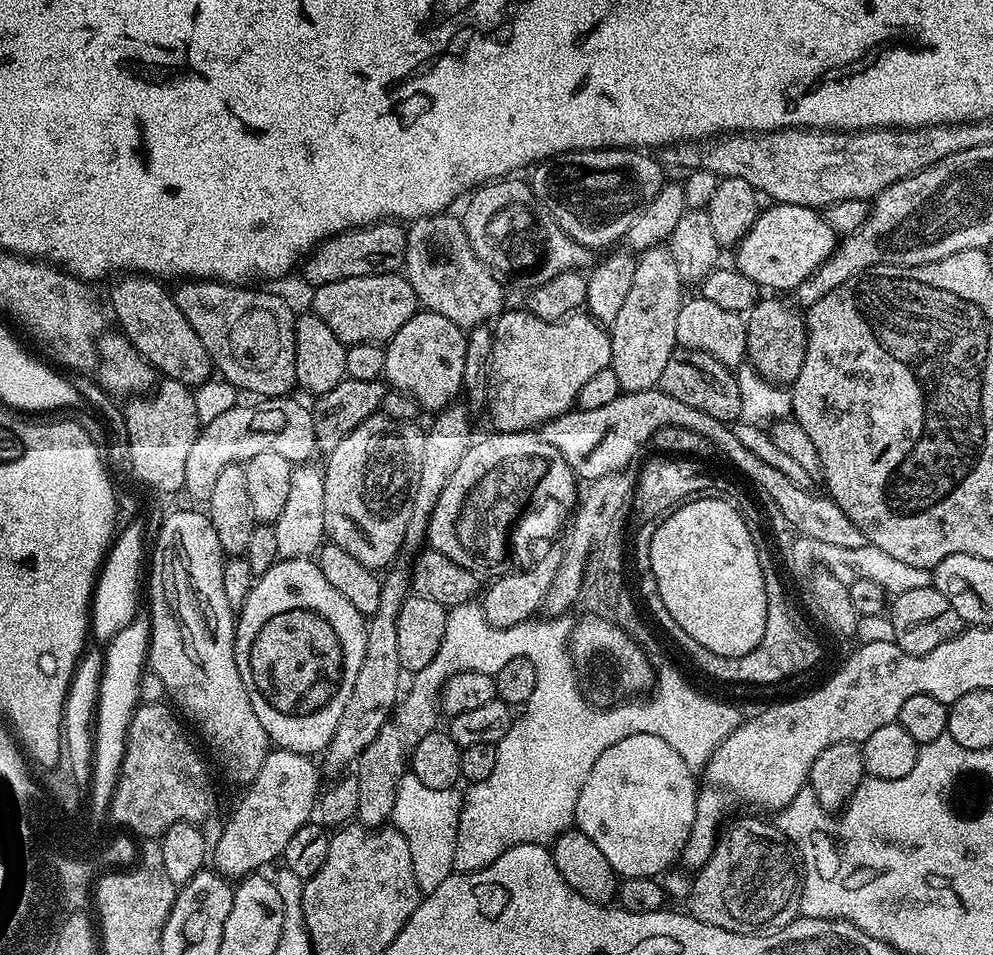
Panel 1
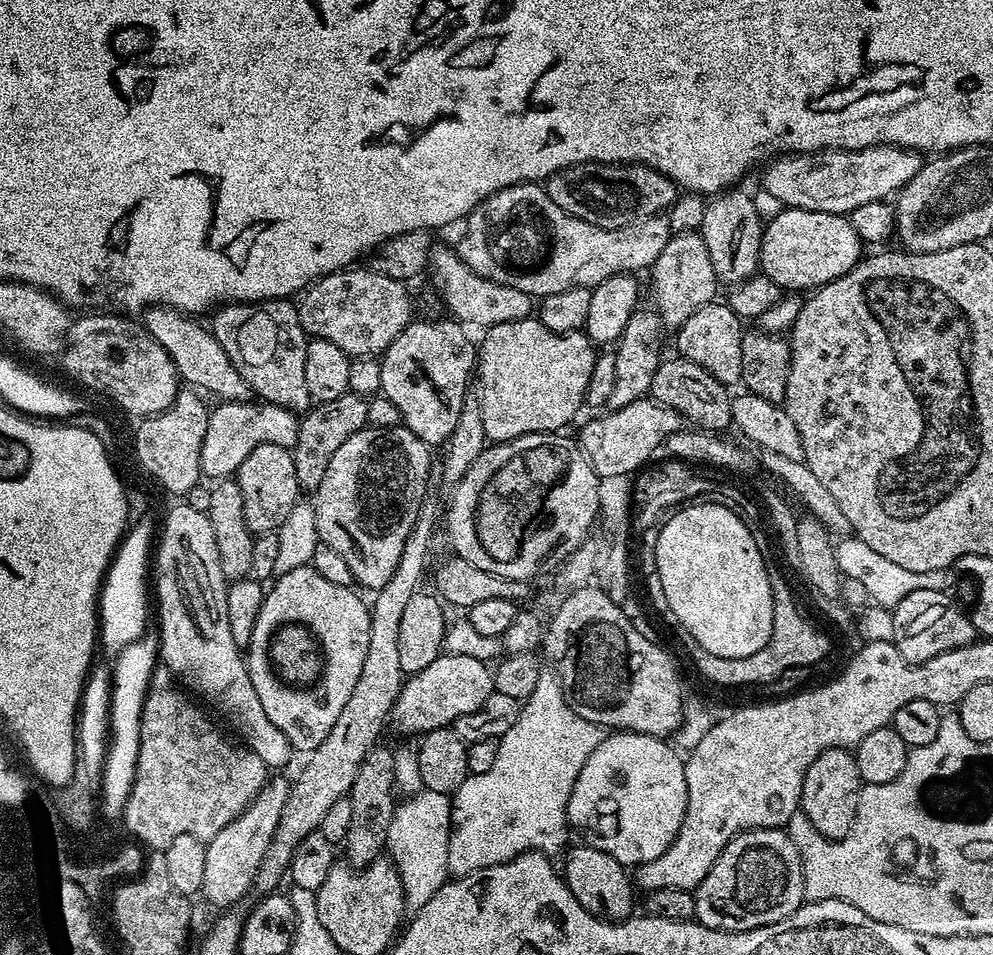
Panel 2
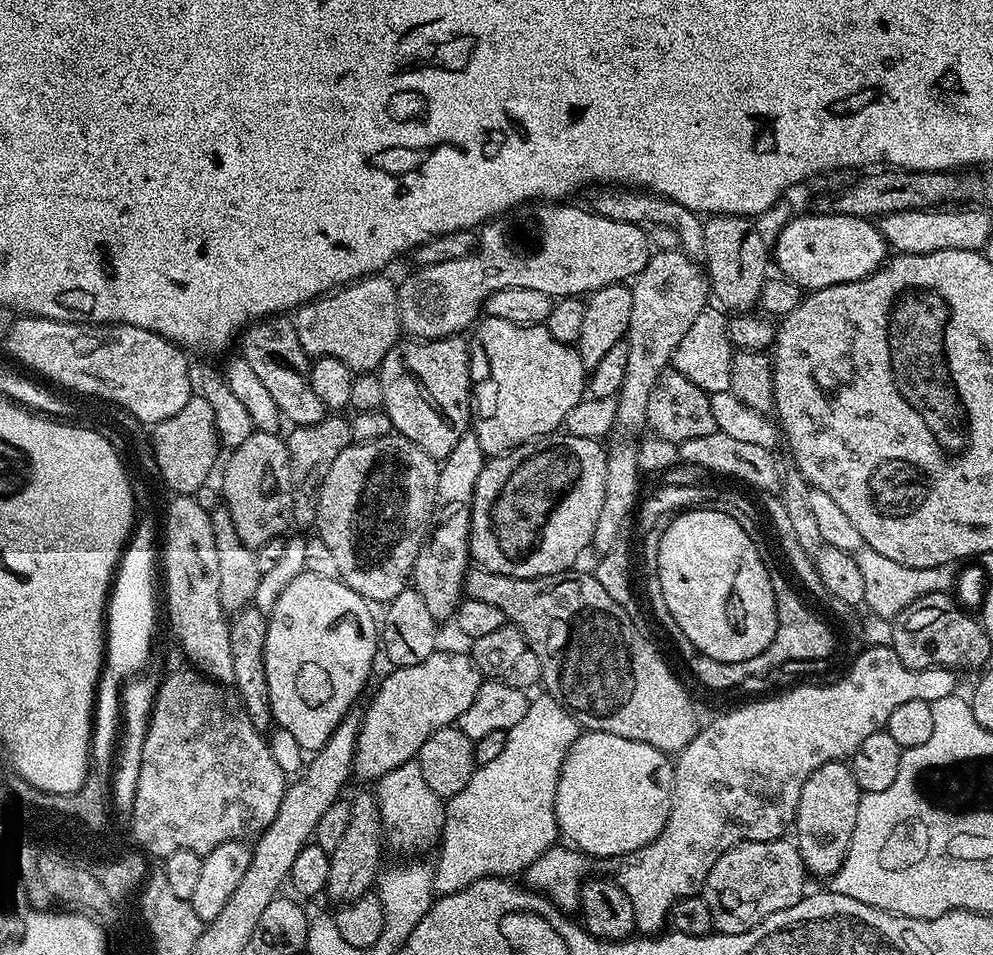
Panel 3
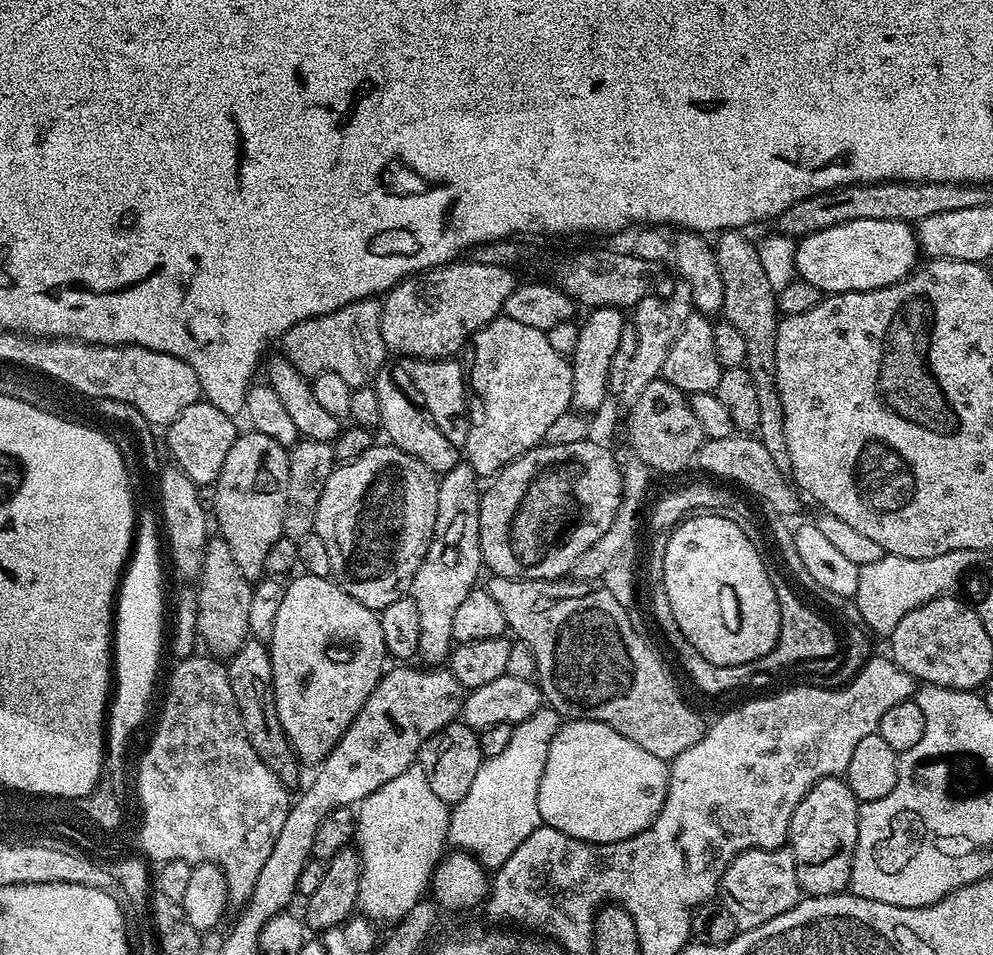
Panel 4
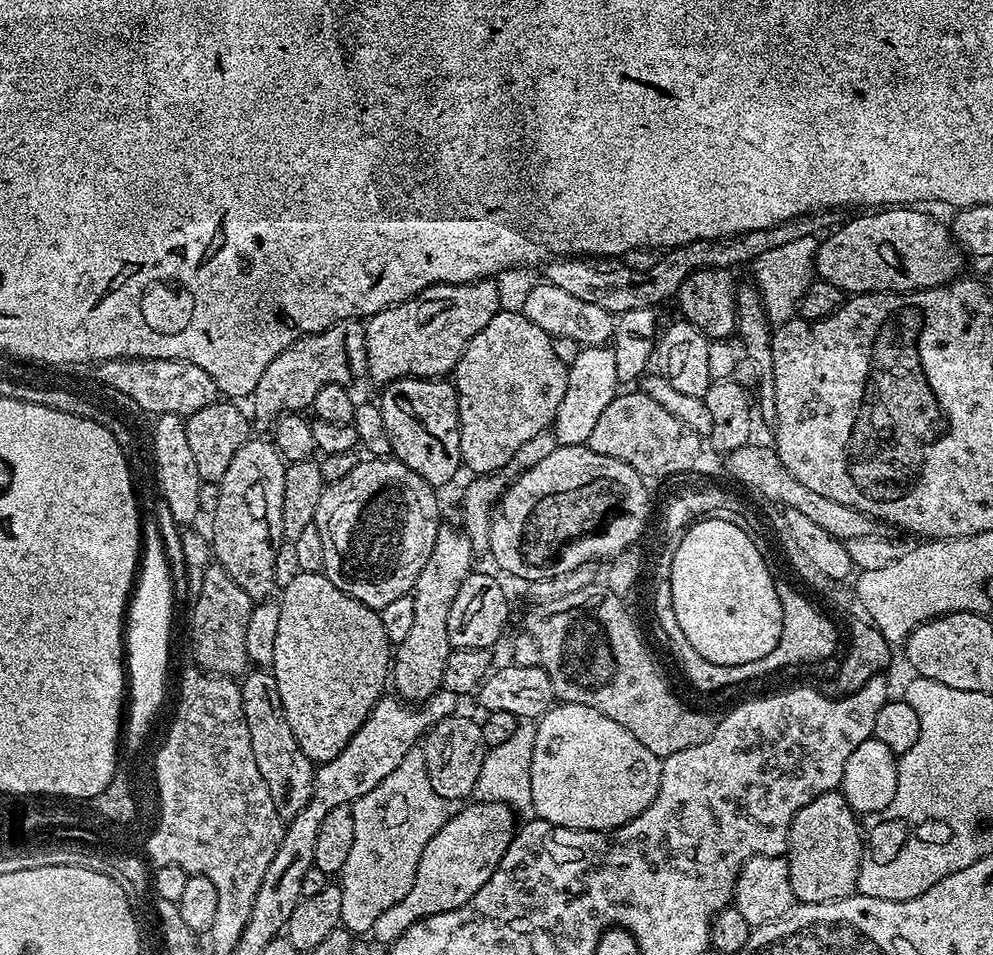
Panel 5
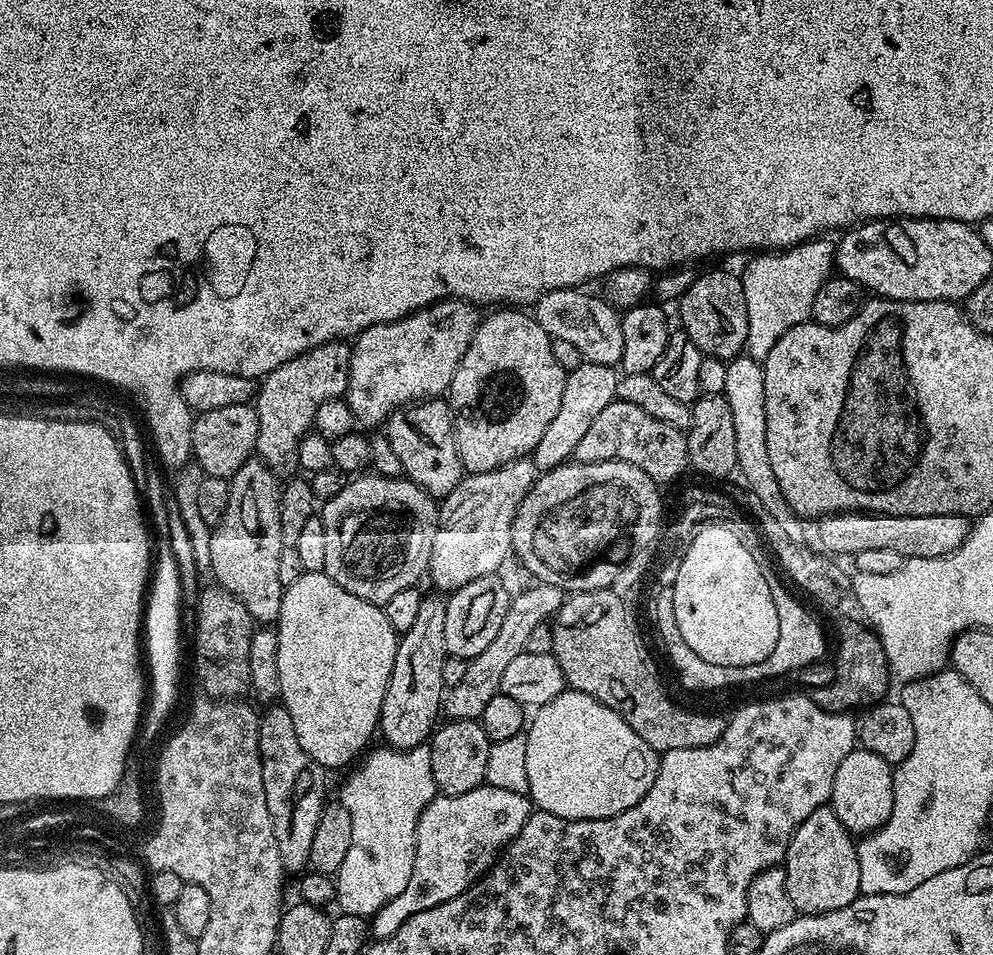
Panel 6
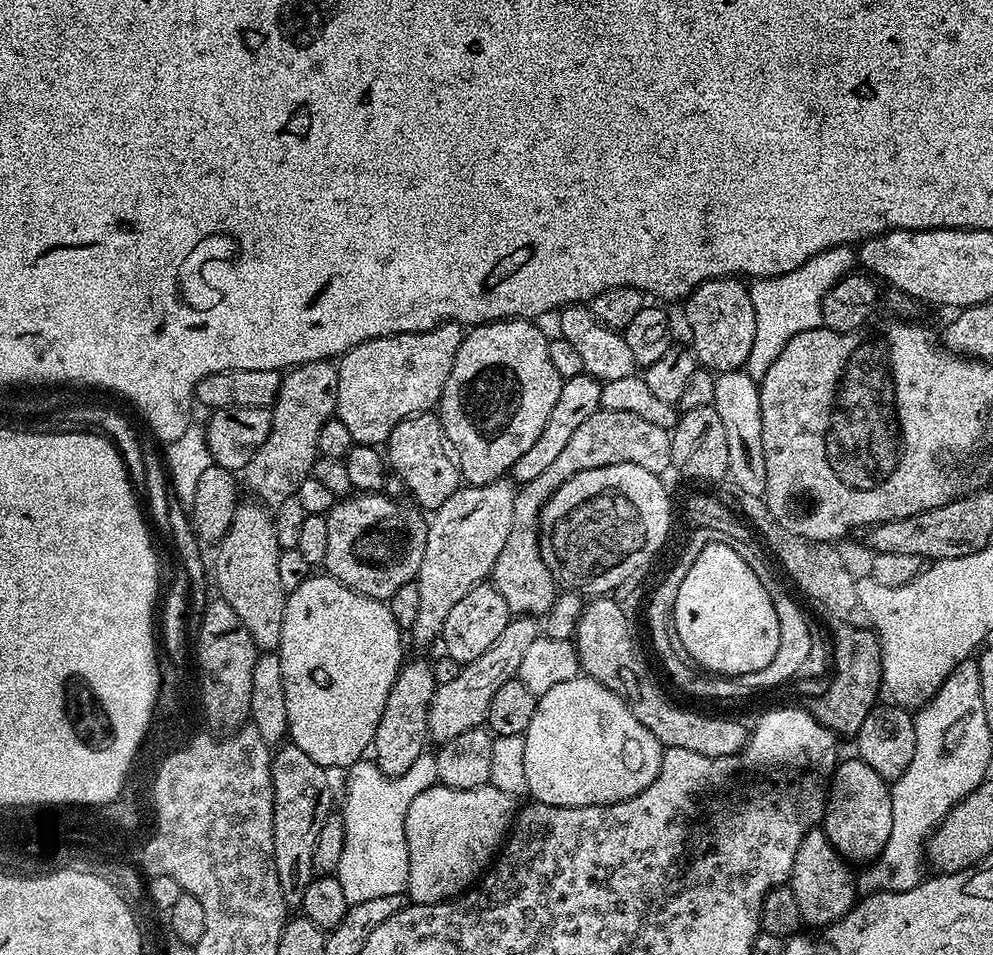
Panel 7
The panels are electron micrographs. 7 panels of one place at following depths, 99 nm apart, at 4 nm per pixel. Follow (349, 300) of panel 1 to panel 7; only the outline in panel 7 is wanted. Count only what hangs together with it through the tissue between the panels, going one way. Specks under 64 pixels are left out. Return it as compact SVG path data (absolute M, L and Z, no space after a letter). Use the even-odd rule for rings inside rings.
M331 359L315 360L305 364L297 364L295 368L287 369L283 373L280 393L276 395L276 402L272 405L272 433L266 442L262 442L260 449L250 458L244 467L242 480L248 483L248 488L253 492L257 501L263 502L269 509L275 510L286 498L297 495L302 485L312 475L312 467L318 459L316 447L318 434L322 434L322 426L336 414L338 402L338 374L337 365Z

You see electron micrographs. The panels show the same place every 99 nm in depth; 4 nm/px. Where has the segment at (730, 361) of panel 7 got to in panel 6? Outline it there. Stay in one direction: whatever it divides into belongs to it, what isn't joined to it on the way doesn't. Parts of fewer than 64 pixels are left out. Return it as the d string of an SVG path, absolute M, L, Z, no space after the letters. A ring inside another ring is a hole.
M703 272L685 290L678 301L680 307L679 327L694 346L705 356L713 356L725 362L732 362L739 352L746 348L748 315L746 314L746 294L742 290L739 275L732 272Z

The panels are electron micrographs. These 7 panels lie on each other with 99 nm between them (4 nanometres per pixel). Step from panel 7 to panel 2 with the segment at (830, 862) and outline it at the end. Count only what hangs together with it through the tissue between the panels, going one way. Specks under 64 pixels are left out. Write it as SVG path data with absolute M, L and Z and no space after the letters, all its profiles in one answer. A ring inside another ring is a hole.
M831 748L818 754L818 758L810 762L810 770L806 770L806 778L802 782L799 811L814 826L814 830L818 830L818 834L822 834L831 841L841 840L846 838L846 834L850 834L856 821L861 787L862 781L858 774L858 762L855 755L847 748Z

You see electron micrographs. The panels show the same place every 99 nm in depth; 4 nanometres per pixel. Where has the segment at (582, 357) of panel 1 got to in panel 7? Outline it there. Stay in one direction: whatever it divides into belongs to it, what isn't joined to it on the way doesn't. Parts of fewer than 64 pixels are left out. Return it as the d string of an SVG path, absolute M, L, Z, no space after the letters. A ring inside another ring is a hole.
M528 318L477 324L465 331L462 346L458 346L450 378L440 396L438 415L465 485L489 484L507 477L514 462L518 462L518 458L538 442L538 434L546 430L546 418L550 418L550 410L554 410L554 402L558 402L562 381L550 363L549 337L544 336L536 324L539 323Z

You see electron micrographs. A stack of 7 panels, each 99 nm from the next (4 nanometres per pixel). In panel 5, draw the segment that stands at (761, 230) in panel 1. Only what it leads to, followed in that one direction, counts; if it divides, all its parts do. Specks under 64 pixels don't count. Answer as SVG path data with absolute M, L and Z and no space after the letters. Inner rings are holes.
M893 206L883 210L872 210L867 214L856 214L840 229L829 231L819 241L816 250L815 275L830 282L830 286L840 289L844 294L862 292L917 292L923 288L942 286L957 279L964 268L965 253L947 223L935 220L931 211L916 206Z

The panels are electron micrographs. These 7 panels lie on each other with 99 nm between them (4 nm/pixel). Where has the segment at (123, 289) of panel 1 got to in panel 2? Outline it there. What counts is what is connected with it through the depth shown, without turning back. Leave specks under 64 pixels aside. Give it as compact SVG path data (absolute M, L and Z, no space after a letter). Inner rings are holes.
M153 306L147 309L143 316L144 329L151 334L154 342L158 342L158 346L162 346L162 350L166 350L166 354L170 354L176 372L185 385L209 397L217 396L215 399L220 402L244 402L249 399L250 389L246 378L242 378L234 362L230 362L226 350L222 350L222 346L214 339L211 331L196 321L199 319L179 312L176 308L163 306Z

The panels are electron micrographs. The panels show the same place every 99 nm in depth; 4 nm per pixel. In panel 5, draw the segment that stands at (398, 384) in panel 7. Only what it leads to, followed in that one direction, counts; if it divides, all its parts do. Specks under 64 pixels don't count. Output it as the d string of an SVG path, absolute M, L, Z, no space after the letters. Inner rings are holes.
M495 279L476 280L472 284L435 284L422 290L414 298L390 306L378 314L367 317L362 328L364 356L368 359L368 372L380 386L403 380L406 376L417 378L444 378L455 373L456 363L462 358L466 346L502 310L500 288Z

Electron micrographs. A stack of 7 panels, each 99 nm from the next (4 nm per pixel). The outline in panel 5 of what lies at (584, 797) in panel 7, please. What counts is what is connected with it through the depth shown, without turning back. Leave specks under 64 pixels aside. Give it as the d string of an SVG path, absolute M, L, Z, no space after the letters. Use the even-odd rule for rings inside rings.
M557 703L539 717L535 725L534 758L530 762L531 811L537 817L554 826L566 826L574 830L598 830L609 832L642 814L654 794L658 794L661 757L650 754L626 726L618 726L614 718L590 710L590 706Z

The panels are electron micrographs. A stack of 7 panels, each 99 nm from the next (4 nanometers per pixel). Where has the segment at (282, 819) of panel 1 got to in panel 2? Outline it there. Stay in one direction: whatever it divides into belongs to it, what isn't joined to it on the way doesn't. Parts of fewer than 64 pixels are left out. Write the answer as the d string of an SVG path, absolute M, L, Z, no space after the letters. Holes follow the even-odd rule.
M280 774L273 775L250 802L250 806L230 826L222 826L214 838L206 844L206 867L200 892L216 910L231 909L248 890L253 889L258 866L266 856L274 830L278 830L278 818L282 818L282 806L286 806L289 781Z

